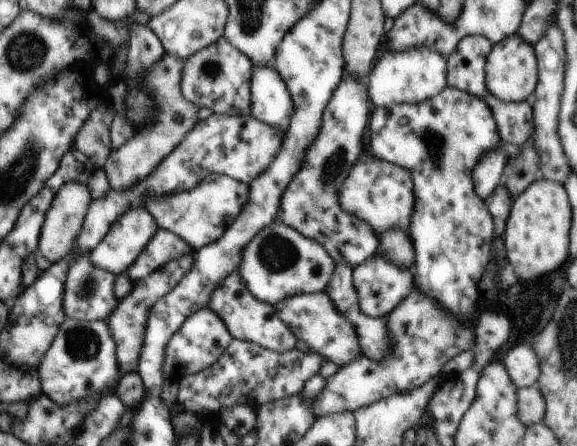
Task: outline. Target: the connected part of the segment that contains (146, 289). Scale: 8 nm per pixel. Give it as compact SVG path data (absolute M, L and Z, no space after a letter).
M184 252L182 256L168 260L162 268L158 268L158 271L146 276L146 279L135 281L132 292L119 302L112 315L107 319L107 326L110 328L112 339L116 344L116 357L118 358L121 376L137 371L138 358L140 358L142 344L144 344L148 312L150 312L150 308L154 307L154 304L158 303L158 300L169 294L184 279L184 276L192 270L192 266L194 266L193 253L186 254Z

